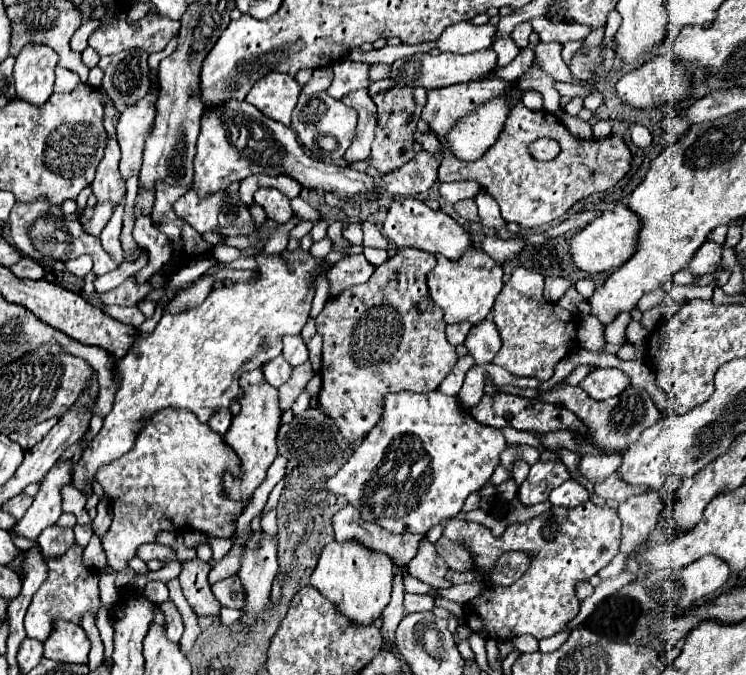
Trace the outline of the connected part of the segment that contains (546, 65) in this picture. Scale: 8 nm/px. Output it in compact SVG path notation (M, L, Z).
M538 43L534 53L536 53L536 63L546 71L550 73L556 81L566 81L566 83L572 83L572 85L584 85L584 87L590 87L590 95L598 93L596 85L592 81L580 81L576 77L572 77L568 65L562 61L562 45L560 43Z

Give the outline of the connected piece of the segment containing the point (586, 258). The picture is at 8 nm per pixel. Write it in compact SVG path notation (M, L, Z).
M618 203L612 211L604 211L598 219L588 223L570 241L570 253L576 267L580 267L586 273L600 273L624 265L624 261L628 261L628 257L632 257L632 253L636 251L638 229L640 229L640 217L636 217L636 213L632 213L632 209L628 209L626 203Z

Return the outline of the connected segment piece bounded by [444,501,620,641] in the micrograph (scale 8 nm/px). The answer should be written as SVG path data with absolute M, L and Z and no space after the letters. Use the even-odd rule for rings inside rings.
M592 501L584 505L562 509L550 507L546 513L530 519L528 523L508 525L502 539L494 539L488 527L450 517L444 521L444 537L464 547L472 555L472 571L480 579L482 593L466 603L466 625L484 639L510 641L524 633L532 633L536 639L546 639L562 629L578 615L580 599L576 597L576 585L590 581L602 567L606 567L620 547L620 519L610 507L598 507ZM506 551L526 551L532 557L532 565L510 587L488 583L490 571Z

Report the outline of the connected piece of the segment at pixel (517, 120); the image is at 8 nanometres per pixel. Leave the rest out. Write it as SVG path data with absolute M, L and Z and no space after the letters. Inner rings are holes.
M518 99L512 105L512 113L508 113L508 121L504 123L496 143L488 153L484 153L484 157L480 157L480 161L460 161L458 157L452 157L452 153L444 151L438 181L472 179L496 199L502 217L508 223L514 221L524 229L534 229L562 219L576 201L614 187L628 173L630 161L632 155L620 137L610 135L602 141L576 139L554 113L532 111L522 103L522 99ZM540 137L558 141L558 159L540 161L530 155L530 143Z

